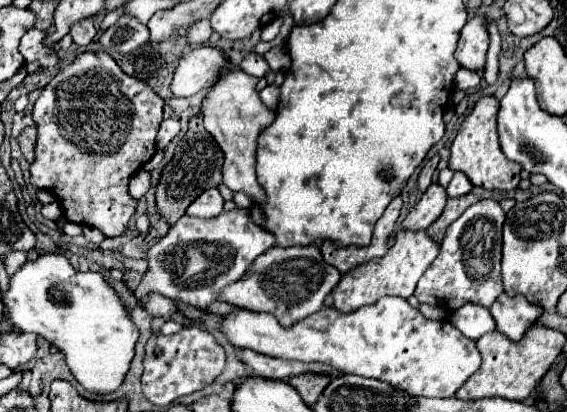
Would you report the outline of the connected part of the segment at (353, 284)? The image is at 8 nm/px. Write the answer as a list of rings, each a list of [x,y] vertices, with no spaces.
[[[400,230],[394,246],[382,258],[372,258],[370,262],[360,264],[352,272],[344,274],[344,278],[340,280],[340,284],[334,290],[334,306],[340,312],[352,312],[352,310],[358,310],[360,306],[374,304],[380,296],[404,296],[404,298],[408,298],[414,292],[424,270],[438,256],[438,250],[440,250],[440,244],[434,242],[426,234],[426,230],[424,232]]]

